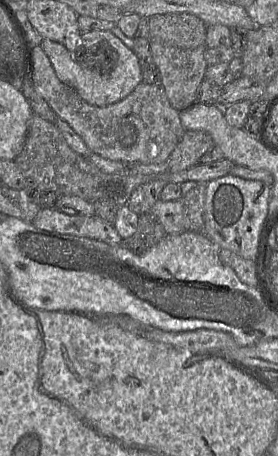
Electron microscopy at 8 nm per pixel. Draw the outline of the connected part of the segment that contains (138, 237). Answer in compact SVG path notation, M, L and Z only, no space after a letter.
M150 212L139 215L136 232L122 239L121 245L135 253L142 253L166 236L159 220Z

